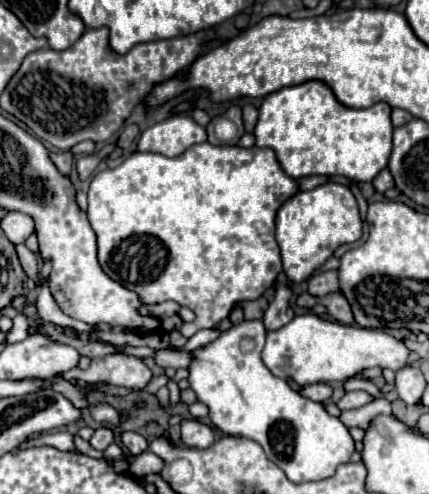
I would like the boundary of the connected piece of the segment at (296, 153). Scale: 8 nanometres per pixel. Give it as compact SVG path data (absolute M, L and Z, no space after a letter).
M320 81L284 87L270 93L254 127L258 147L274 149L282 169L294 177L342 175L352 181L372 181L386 165L392 151L390 105L376 103L368 109L348 109Z

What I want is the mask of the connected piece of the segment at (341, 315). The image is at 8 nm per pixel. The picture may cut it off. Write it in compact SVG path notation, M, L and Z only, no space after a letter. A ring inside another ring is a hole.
M332 293L332 295L326 295L324 299L320 299L320 303L326 305L328 313L332 319L336 319L338 323L344 323L344 325L354 325L354 315L352 315L352 309L350 309L350 303L346 301L346 297L342 293Z

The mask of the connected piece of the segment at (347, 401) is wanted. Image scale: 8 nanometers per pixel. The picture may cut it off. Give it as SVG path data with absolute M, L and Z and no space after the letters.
M352 391L352 393L346 393L340 401L338 401L338 409L344 411L344 409L358 409L362 405L368 405L370 401L374 401L374 397L366 391Z

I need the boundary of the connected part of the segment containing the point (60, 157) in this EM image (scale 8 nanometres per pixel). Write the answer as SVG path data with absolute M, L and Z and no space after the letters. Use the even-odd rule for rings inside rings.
M52 153L50 157L56 163L58 171L62 175L68 175L70 177L70 173L72 173L72 153Z

